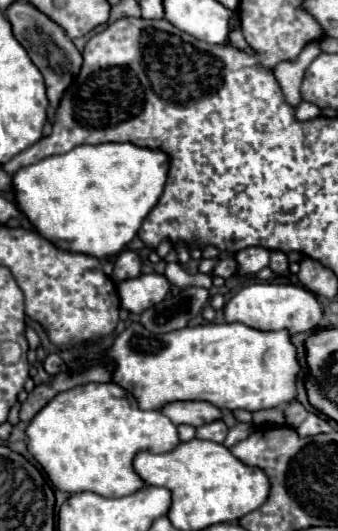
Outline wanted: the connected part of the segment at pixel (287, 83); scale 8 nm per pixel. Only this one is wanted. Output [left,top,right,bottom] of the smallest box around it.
[276,43,320,107]

